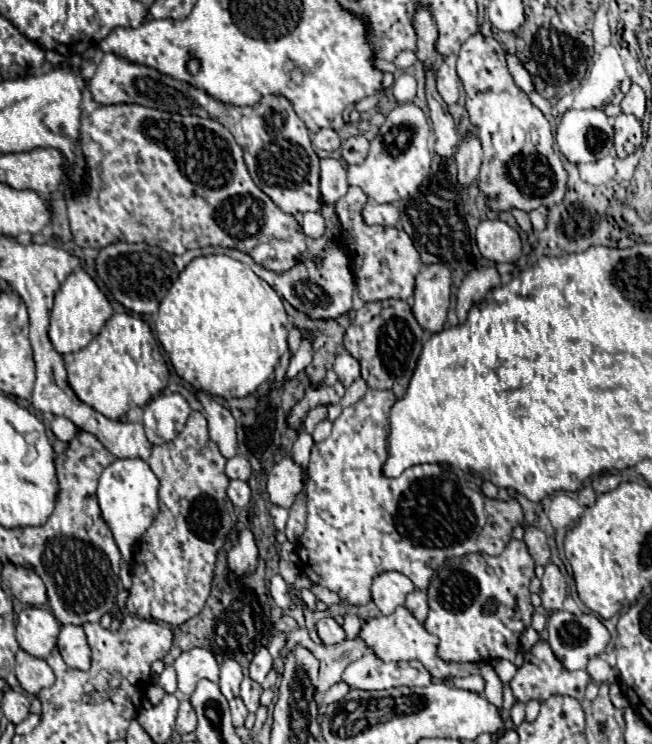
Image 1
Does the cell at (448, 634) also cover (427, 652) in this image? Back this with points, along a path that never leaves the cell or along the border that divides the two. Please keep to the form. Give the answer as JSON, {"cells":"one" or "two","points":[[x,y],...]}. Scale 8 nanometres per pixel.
{"cells":"two","points":[[423,623],[427,632],[439,638],[438,653],[443,660],[462,663],[478,662]]}

